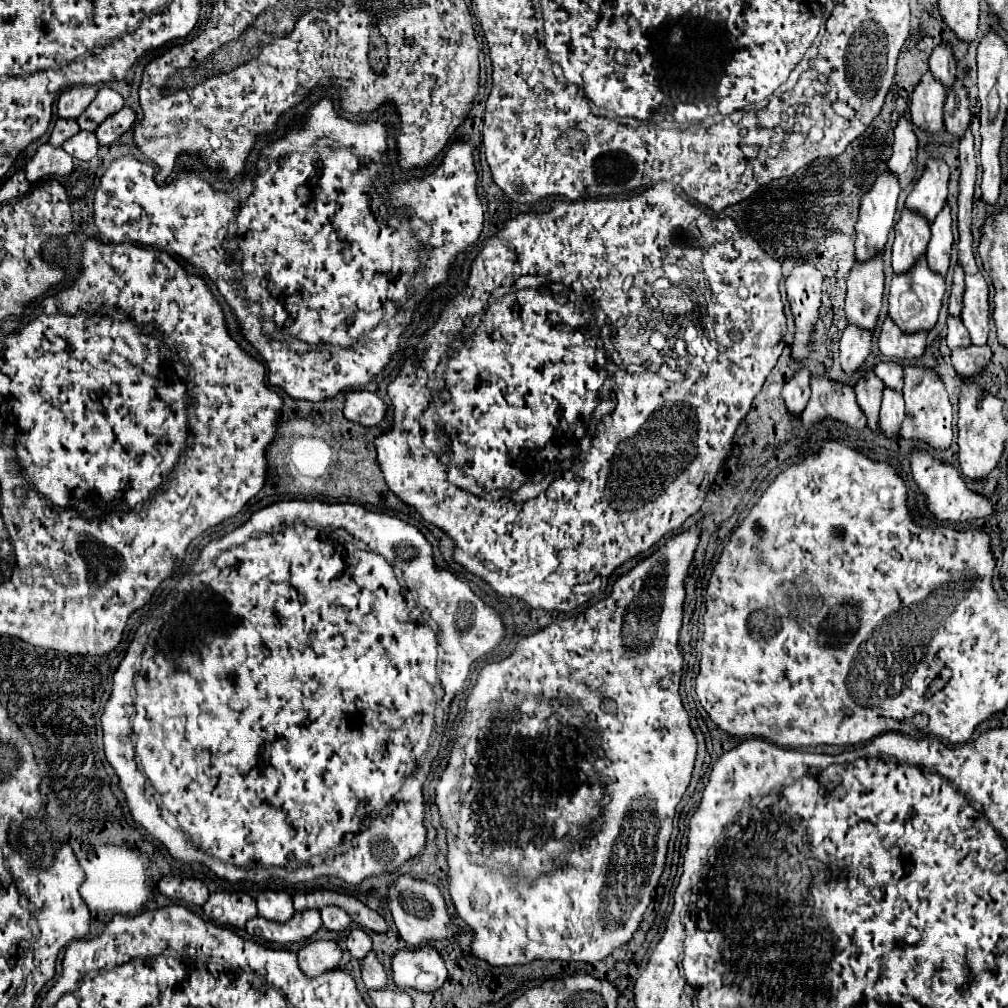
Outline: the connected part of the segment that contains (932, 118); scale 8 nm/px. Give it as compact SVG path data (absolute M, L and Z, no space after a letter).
M923 73L919 85L911 93L911 121L913 125L939 133L943 129L943 103L947 89L933 77L933 73Z

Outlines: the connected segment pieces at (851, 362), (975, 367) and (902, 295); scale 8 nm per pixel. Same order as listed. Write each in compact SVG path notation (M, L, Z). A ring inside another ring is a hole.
M847 325L841 333L841 365L845 373L853 373L865 365L865 359L871 349L871 333L865 329L857 329L857 325Z
M969 345L965 349L951 349L951 361L959 375L973 377L977 375L991 359L991 347L989 345Z
M919 257L917 265L913 265L911 271L893 275L889 289L889 315L907 333L915 333L921 329L929 331L937 323L943 293L945 293L945 279L941 277L941 273L933 273L933 269L929 269L925 257Z

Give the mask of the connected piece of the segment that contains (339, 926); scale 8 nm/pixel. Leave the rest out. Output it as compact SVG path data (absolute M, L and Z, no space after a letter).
M335 905L323 907L321 919L323 919L323 927L327 927L329 931L337 931L337 933L345 931L351 925L351 917L341 907L335 907Z

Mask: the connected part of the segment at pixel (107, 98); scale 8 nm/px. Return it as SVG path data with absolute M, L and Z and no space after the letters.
M101 87L97 91L97 97L91 101L89 109L85 109L85 113L81 113L81 117L77 117L77 123L85 131L95 131L103 119L117 113L123 105L125 105L125 101L115 89Z

